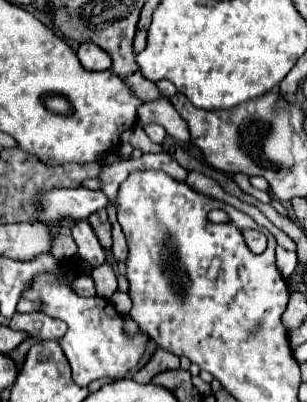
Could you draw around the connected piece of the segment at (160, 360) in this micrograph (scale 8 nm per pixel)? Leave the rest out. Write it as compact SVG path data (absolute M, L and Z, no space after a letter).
M156 350L156 354L150 358L150 362L138 370L132 380L136 380L138 384L148 384L156 374L160 372L166 372L166 370L174 370L174 368L180 368L180 358L176 354L170 354L166 350Z

